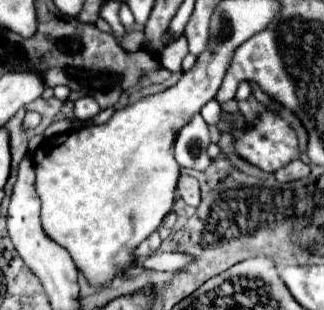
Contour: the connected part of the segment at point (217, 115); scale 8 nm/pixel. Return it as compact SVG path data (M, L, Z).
M216 99L208 101L202 109L200 109L200 115L204 117L204 121L208 125L216 125L220 119L222 119L222 109L220 109L220 103Z

